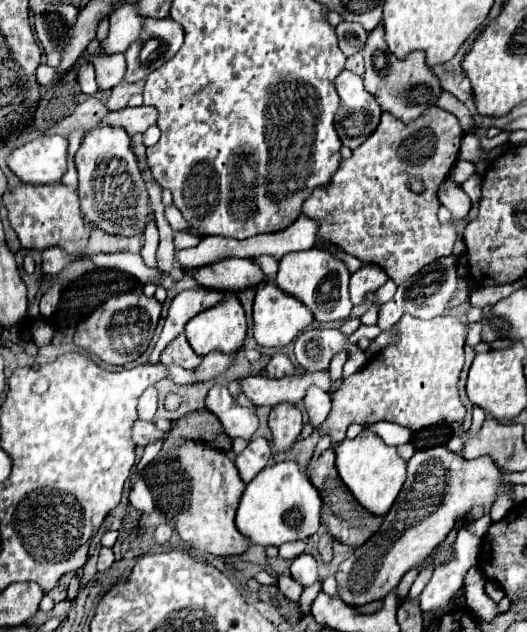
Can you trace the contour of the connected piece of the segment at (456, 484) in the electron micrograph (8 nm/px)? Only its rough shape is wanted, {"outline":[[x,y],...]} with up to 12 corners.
{"outline":[[418,450],[390,512],[336,572],[346,606],[384,600],[504,472]]}

